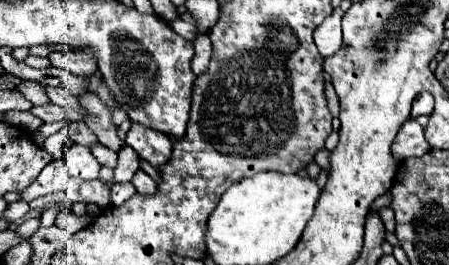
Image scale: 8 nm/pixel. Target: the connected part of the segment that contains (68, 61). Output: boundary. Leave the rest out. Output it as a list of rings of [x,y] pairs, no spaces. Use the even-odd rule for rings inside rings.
[[[55,51],[55,53],[49,53],[49,61],[53,67],[65,69],[77,77],[89,77],[97,69],[97,61],[93,61],[93,53]]]

